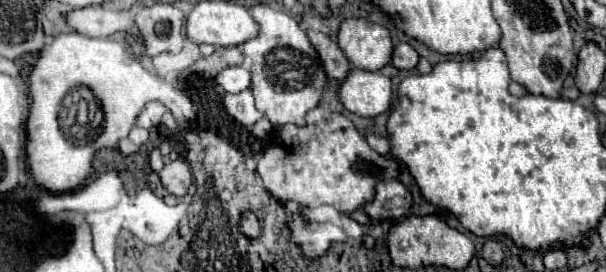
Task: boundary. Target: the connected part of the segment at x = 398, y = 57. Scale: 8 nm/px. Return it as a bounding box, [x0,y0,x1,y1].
[391,43,419,71]

